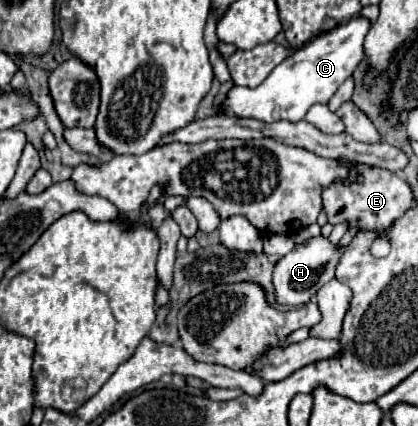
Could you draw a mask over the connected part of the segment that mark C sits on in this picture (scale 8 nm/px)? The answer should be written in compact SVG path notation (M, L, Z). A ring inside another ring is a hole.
M363 16L351 18L347 24L339 24L337 28L317 36L309 46L287 56L257 88L233 86L221 108L225 108L227 116L257 118L265 120L267 124L277 120L303 120L313 104L327 104L335 90L353 74L353 70L365 58L363 40L369 28L371 22Z

